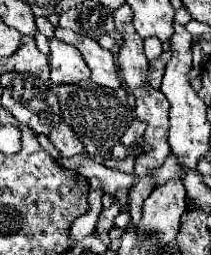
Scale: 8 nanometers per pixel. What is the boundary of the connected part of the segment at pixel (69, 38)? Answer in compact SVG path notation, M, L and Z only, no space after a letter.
M59 26L55 28L55 38L75 46L81 52L83 60L91 68L91 80L95 84L107 86L107 88L119 88L121 86L115 56L109 50L101 48L93 38L81 36L81 34L73 32L73 30L65 30L65 28L59 28Z

